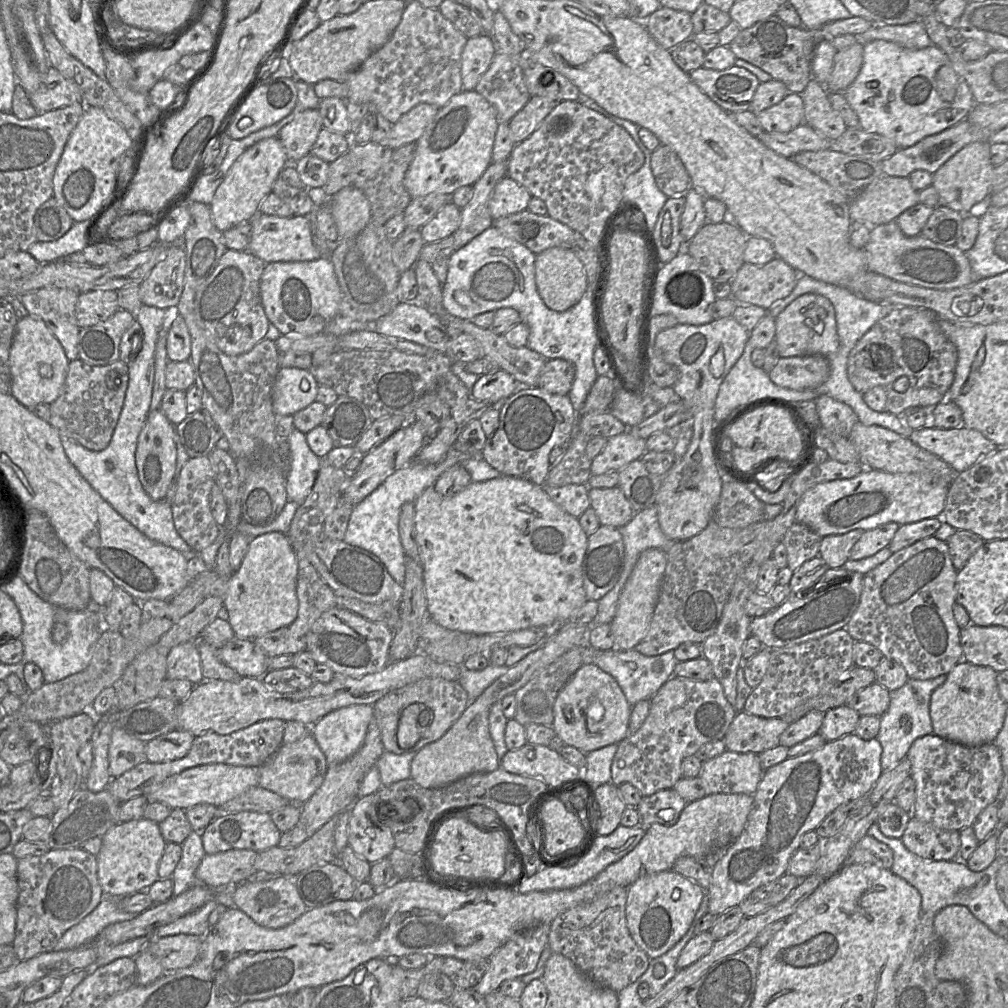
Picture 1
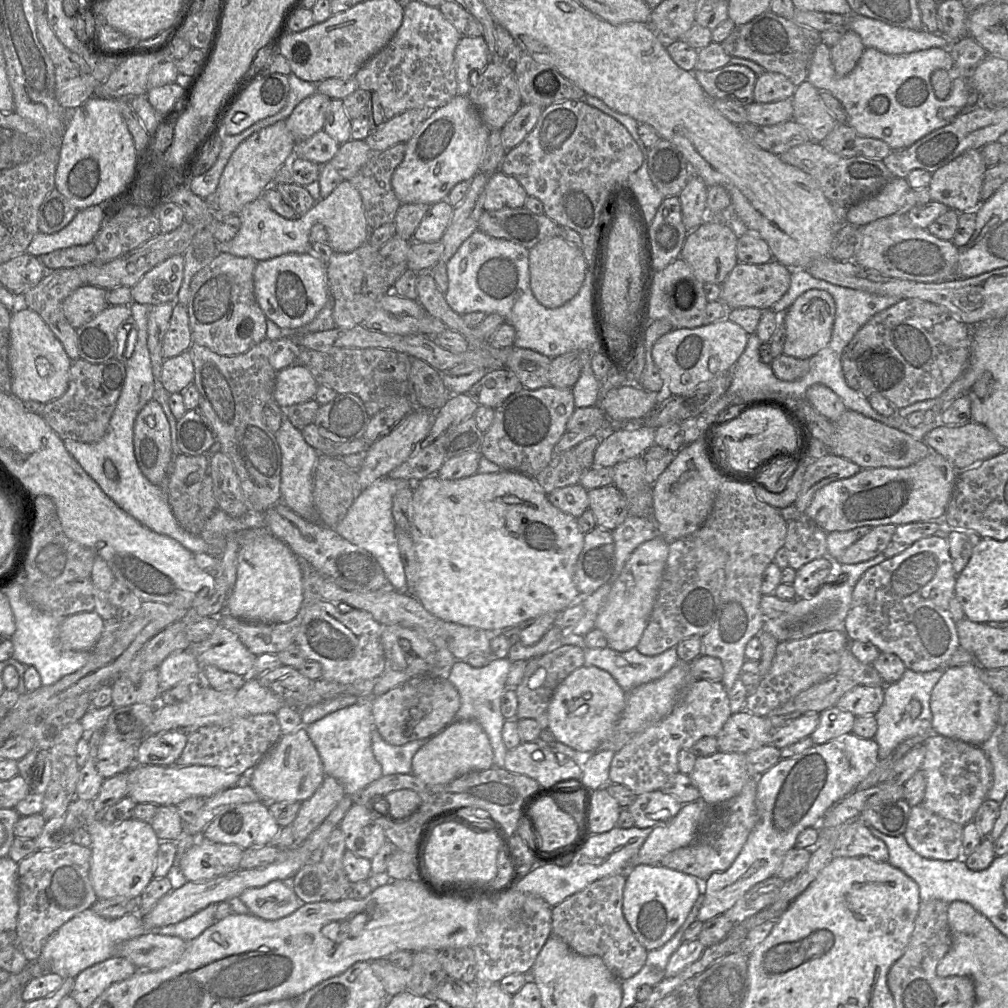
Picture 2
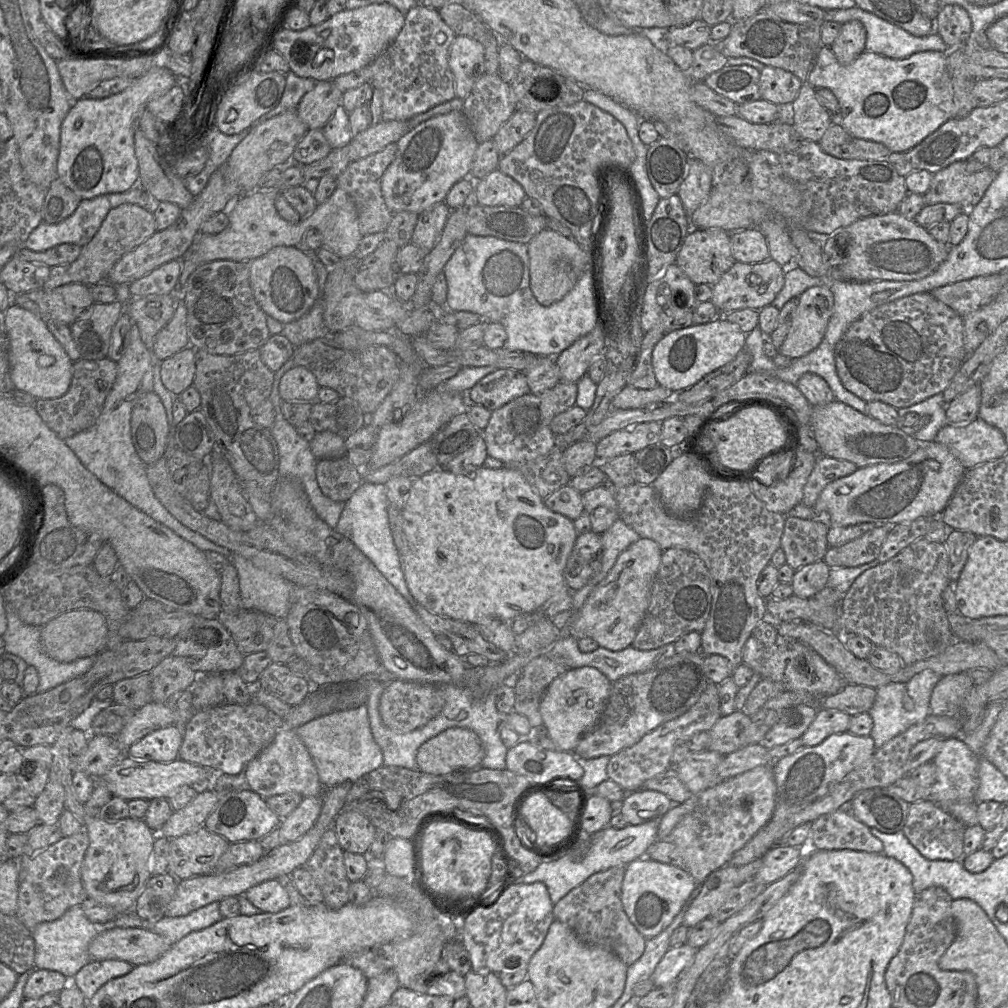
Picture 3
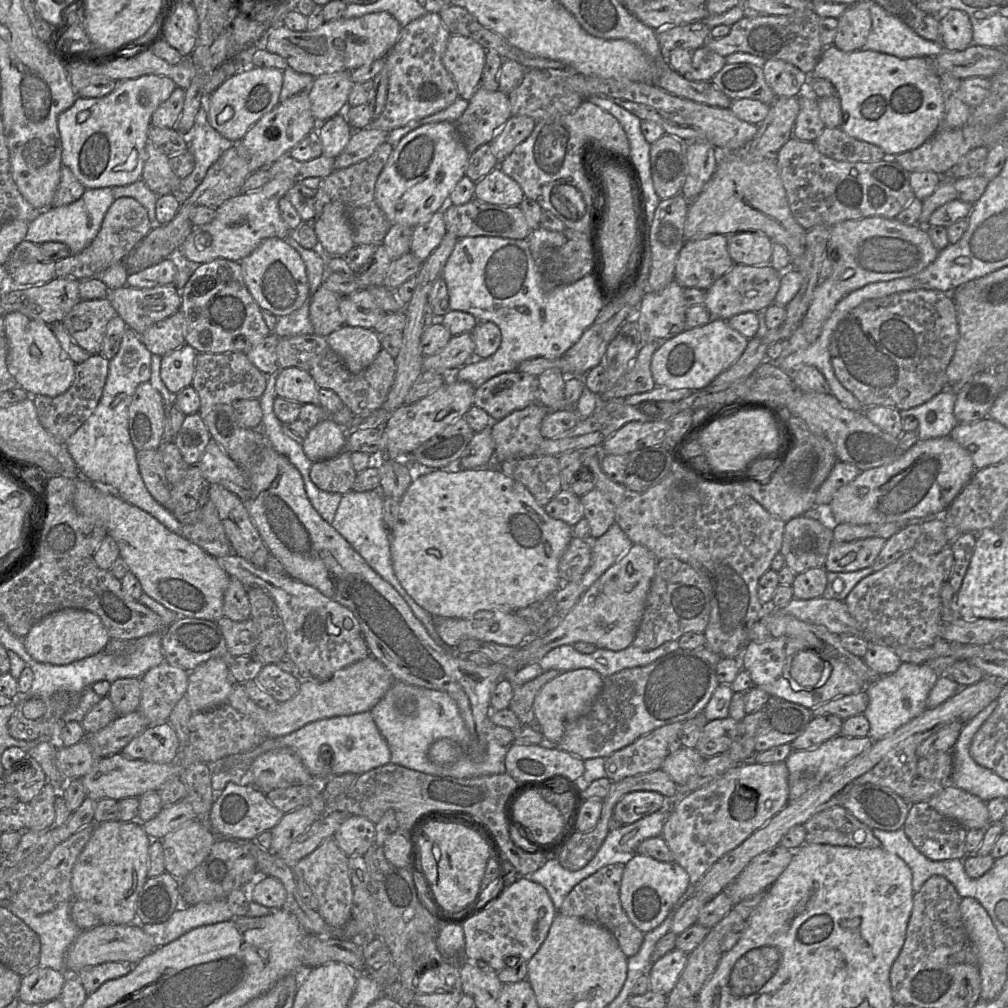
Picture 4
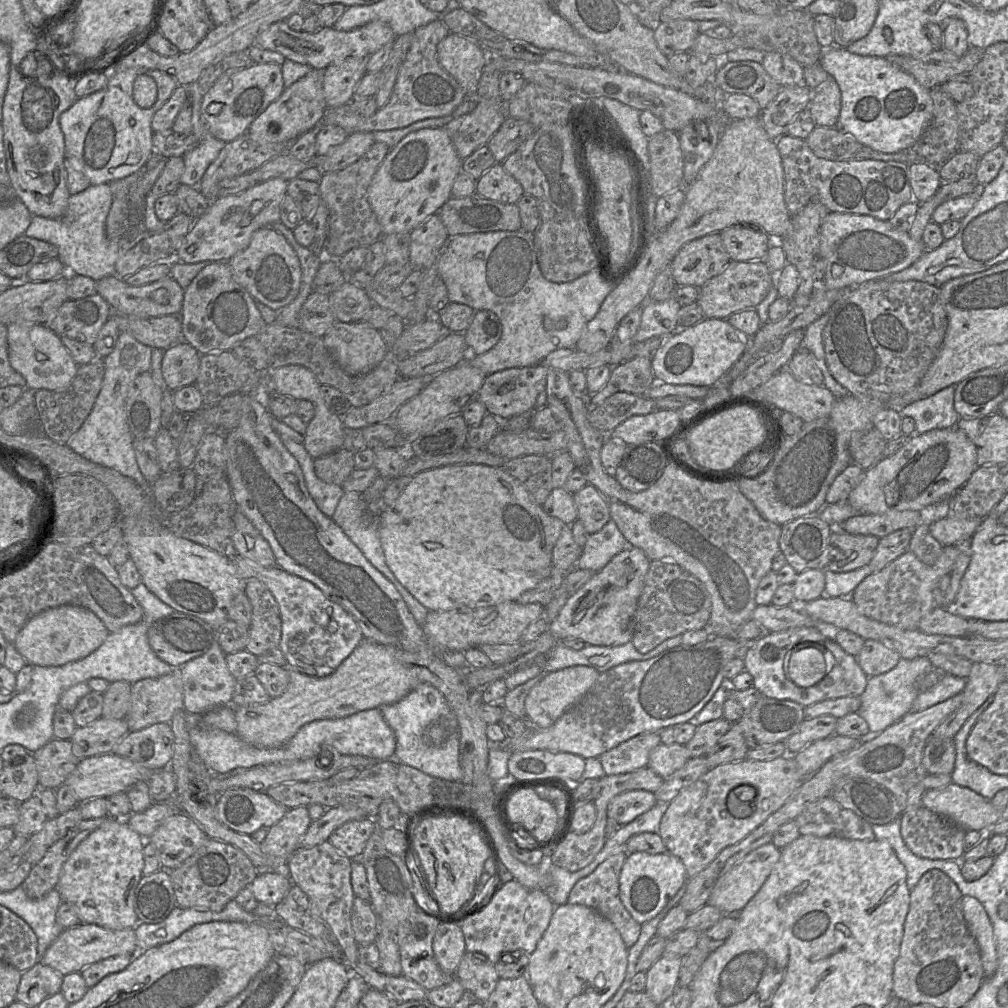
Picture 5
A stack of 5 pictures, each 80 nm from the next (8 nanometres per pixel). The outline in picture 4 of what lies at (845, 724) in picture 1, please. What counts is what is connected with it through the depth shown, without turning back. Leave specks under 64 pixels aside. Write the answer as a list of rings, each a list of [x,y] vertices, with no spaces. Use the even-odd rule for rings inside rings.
[[[826,714],[813,717],[803,733],[791,742],[793,751],[807,750],[840,734],[843,720],[836,715]]]

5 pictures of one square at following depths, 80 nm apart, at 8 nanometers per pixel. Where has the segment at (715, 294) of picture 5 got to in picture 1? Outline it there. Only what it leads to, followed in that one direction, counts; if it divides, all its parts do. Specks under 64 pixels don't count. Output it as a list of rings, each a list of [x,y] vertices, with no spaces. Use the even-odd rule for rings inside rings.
[[[778,257],[763,265],[745,262],[731,280],[731,297],[738,304],[756,305],[768,310],[792,292],[798,277],[798,271]]]

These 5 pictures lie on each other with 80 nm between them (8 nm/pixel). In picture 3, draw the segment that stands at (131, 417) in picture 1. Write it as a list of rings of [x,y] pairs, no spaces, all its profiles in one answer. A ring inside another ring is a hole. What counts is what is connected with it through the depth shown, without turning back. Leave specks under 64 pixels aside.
[[[133,324],[128,348],[117,362],[117,376],[105,399],[99,418],[92,427],[66,439],[65,444],[89,472],[129,504],[200,550],[229,554],[223,547],[184,526],[161,504],[148,481],[147,465],[139,458],[132,443],[130,428],[132,409],[143,394],[153,391],[154,362],[151,351],[140,337],[138,327]]]

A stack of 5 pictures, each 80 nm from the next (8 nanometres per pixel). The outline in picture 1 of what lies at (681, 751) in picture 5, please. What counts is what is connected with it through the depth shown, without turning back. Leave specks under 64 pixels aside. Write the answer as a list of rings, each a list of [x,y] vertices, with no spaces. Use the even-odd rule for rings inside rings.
[[[726,750],[721,755],[702,762],[697,777],[704,780],[707,795],[754,795],[763,774],[758,754]]]

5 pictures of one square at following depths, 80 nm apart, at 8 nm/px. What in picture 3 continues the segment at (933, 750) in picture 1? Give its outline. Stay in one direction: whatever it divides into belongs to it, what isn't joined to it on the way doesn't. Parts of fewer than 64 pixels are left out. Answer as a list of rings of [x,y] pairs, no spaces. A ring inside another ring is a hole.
[[[945,738],[941,750],[932,761],[936,767],[936,781],[931,787],[930,801],[940,805],[960,799],[974,800],[978,786],[979,757],[961,739]]]

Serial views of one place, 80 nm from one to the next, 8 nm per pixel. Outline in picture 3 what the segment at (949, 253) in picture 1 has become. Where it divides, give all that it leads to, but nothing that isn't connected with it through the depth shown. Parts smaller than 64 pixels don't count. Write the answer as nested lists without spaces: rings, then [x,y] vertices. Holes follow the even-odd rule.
[[[898,211],[863,217],[841,229],[846,229],[849,233],[851,246],[839,267],[831,272],[831,279],[843,279],[855,282],[920,280],[938,269],[947,258],[950,248],[949,244],[936,241],[927,229],[919,226],[914,221],[906,219]]]

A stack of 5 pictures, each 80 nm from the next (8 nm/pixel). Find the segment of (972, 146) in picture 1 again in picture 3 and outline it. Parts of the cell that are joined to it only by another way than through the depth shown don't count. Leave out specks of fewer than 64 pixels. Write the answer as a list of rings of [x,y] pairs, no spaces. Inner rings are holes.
[[[957,161],[933,174],[930,187],[923,195],[925,205],[958,204],[963,206],[964,213],[970,215],[973,206],[964,205],[963,198],[969,176],[966,165],[967,161]]]

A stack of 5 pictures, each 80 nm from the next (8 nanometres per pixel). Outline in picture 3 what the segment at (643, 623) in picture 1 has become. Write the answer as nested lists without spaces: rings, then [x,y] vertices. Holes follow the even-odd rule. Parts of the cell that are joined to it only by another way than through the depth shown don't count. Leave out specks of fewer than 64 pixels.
[[[639,539],[617,558],[606,577],[589,594],[583,606],[562,629],[560,637],[591,638],[600,647],[622,651],[632,645],[650,603],[651,589],[663,551],[650,539]]]

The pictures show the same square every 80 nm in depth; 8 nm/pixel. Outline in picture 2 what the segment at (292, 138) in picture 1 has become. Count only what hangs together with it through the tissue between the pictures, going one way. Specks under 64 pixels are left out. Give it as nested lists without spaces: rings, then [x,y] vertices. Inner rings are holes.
[[[316,92],[294,108],[285,122],[296,142],[303,142],[324,128],[330,100],[328,96]]]

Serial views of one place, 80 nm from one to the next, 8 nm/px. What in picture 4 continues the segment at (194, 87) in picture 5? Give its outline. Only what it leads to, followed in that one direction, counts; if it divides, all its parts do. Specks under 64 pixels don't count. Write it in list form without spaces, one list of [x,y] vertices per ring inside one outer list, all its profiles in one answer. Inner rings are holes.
[[[203,95],[201,98],[201,108],[199,109],[194,125],[191,131],[188,134],[189,139],[189,151],[194,157],[194,169],[190,175],[188,175],[185,179],[181,180],[179,187],[179,197],[189,197],[195,189],[202,183],[204,177],[208,171],[208,169],[216,162],[216,160],[221,156],[223,152],[227,149],[233,147],[239,142],[234,142],[228,140],[220,135],[208,122],[207,120],[207,99],[210,95]]]

